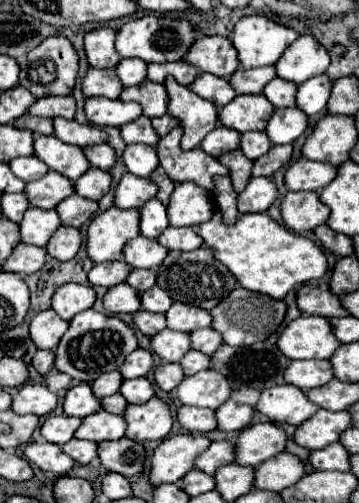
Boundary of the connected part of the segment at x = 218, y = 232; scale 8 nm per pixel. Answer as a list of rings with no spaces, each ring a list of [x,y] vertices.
[[[214,212],[208,222],[194,230],[204,238],[204,246],[214,250],[214,258],[230,268],[242,288],[274,296],[274,300],[282,300],[296,284],[326,274],[328,262],[322,250],[312,240],[292,234],[268,214],[240,214],[234,226],[226,226],[220,212]]]

